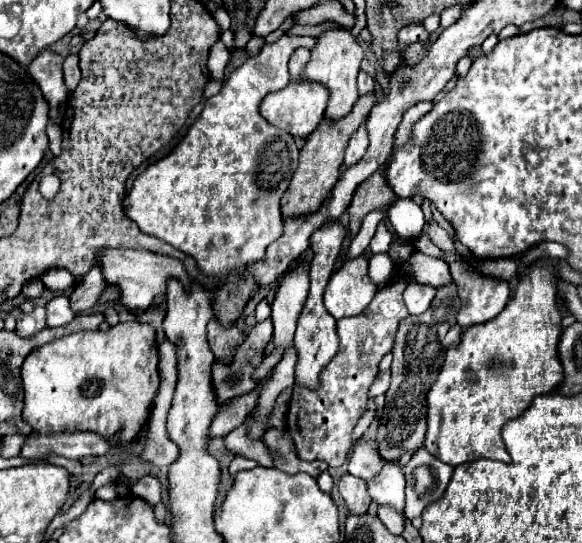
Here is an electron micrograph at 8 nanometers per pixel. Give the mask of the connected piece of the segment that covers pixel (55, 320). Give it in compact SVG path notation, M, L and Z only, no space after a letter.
M56 296L46 304L46 326L54 328L68 324L70 320L74 320L74 314L66 296Z

